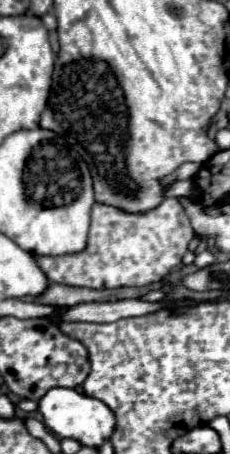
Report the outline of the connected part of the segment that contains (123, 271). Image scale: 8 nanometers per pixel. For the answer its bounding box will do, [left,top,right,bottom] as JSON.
[37,198,193,288]

